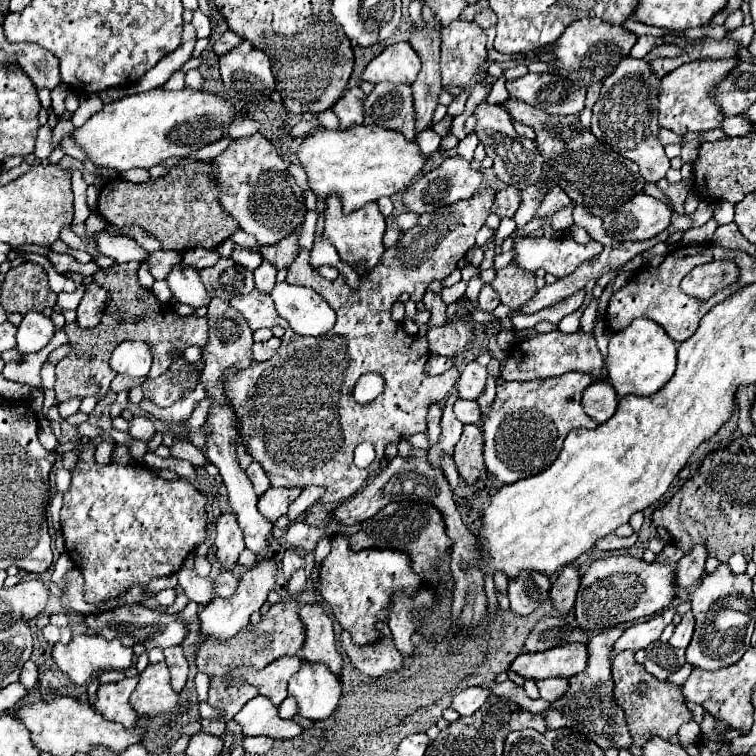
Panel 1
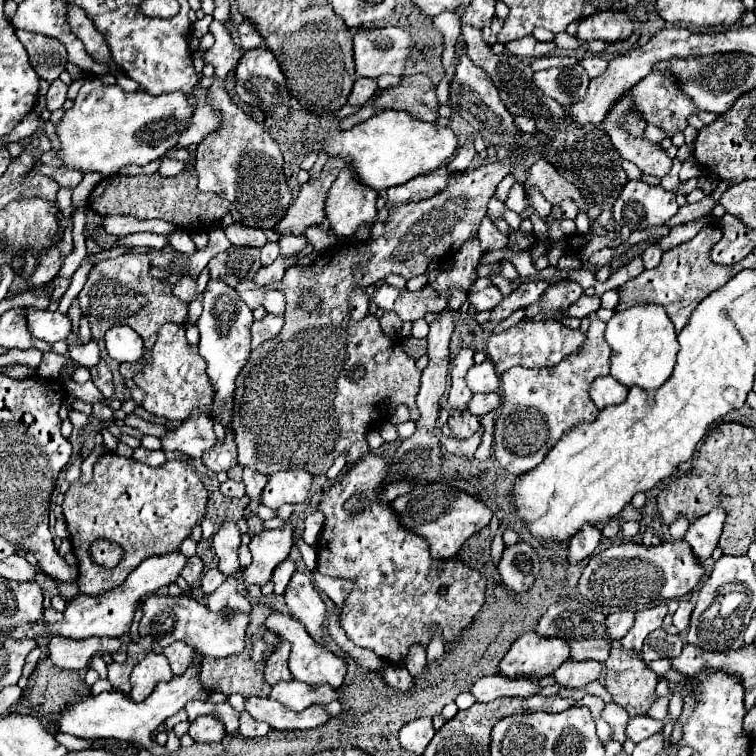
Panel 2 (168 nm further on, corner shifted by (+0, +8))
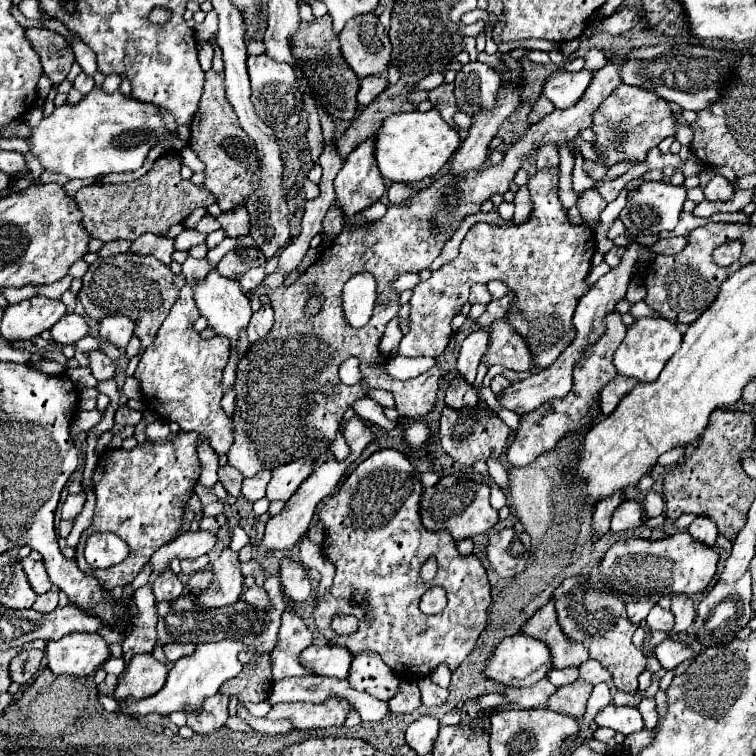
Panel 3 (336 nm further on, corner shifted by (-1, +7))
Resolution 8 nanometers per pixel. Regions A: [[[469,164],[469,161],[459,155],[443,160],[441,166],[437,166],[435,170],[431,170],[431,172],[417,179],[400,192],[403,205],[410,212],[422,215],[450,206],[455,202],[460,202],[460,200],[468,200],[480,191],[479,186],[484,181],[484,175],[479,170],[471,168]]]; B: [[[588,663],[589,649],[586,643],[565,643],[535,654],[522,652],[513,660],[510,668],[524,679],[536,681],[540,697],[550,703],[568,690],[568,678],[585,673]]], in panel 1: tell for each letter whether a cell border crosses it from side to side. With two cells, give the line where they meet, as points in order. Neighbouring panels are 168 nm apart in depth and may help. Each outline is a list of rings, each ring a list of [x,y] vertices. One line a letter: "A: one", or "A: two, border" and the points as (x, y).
A: one
B: two, border (567, 679), (565, 677), (547, 677), (535, 680)

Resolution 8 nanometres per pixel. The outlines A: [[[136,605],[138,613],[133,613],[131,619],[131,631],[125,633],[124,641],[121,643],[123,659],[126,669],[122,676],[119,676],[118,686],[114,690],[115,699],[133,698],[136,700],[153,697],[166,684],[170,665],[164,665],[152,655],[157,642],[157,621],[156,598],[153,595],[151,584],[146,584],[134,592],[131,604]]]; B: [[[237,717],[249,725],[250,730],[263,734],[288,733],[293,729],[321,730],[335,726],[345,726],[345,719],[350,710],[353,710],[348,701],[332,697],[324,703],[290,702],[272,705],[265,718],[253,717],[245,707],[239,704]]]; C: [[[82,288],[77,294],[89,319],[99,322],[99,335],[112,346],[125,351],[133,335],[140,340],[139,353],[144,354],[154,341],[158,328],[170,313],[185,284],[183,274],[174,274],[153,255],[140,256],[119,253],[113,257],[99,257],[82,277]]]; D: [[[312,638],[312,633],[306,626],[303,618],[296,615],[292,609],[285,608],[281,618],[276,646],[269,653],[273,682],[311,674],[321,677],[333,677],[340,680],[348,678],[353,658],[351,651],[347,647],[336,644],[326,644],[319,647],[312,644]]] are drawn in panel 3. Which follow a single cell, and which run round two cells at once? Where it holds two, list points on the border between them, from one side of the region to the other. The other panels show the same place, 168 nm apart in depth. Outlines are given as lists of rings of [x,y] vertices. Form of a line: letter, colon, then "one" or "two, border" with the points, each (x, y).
A: two, border (151, 654), (149, 652), (137, 653), (127, 663), (127, 666)
B: two, border (265, 718), (285, 719), (293, 728)
C: two, border (98, 321), (104, 315), (123, 314), (133, 324), (134, 334)
D: two, border (311, 644), (298, 656), (298, 661), (311, 673)

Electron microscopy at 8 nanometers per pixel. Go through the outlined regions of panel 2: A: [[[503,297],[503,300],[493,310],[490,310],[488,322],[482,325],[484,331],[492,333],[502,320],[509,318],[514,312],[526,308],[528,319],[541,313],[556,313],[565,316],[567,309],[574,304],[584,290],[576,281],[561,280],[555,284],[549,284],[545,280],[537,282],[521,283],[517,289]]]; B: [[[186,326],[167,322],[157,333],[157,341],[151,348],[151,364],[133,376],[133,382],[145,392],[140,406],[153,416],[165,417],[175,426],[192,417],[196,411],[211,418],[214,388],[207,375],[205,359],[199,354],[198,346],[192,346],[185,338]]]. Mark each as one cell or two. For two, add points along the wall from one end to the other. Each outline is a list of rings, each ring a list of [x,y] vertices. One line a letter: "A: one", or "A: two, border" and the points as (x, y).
A: two, border (550, 285), (536, 301), (525, 307)
B: one

